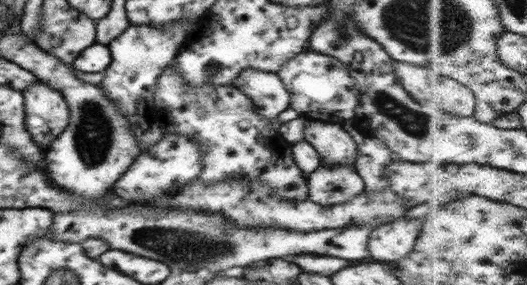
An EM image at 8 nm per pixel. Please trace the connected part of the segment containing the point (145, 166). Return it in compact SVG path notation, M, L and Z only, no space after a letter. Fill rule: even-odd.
M164 133L163 140L136 158L131 166L117 179L112 192L125 202L149 200L164 194L173 194L188 182L197 178L202 167L202 152L194 140L180 134ZM157 154L157 158L155 158Z

